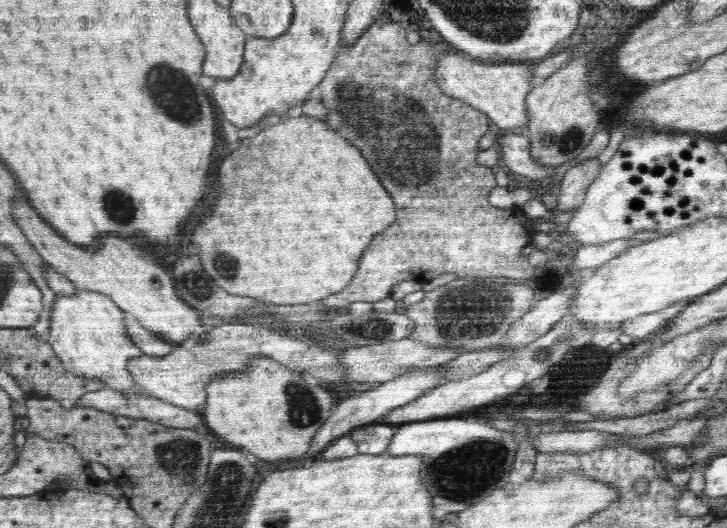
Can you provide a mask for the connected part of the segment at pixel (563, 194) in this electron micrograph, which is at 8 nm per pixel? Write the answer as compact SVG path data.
M597 158L576 163L568 168L560 182L560 194L557 195L557 209L560 212L572 212L582 206L588 187L596 180L600 172Z

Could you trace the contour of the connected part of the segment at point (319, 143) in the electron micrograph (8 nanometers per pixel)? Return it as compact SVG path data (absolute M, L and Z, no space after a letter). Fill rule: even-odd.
M300 115L299 117L288 117L276 122L270 128L262 130L252 138L242 139L242 146L232 152L218 168L218 200L208 214L190 234L190 238L185 236L184 241L190 240L194 246L198 246L199 256L204 270L210 274L212 280L216 280L216 285L224 289L234 297L242 295L258 299L272 305L309 305L311 302L318 302L330 294L340 292L355 276L358 270L358 263L364 248L372 242L376 234L381 233L384 228L388 228L396 218L394 212L394 202L384 185L374 176L370 170L366 158L362 158L360 150L356 150L352 144L348 144L340 134L336 134L332 128L323 120L315 117Z

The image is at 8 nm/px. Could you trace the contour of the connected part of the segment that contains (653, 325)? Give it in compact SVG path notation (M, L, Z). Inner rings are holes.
M684 298L683 301L674 302L670 306L658 312L643 314L633 318L628 326L623 328L623 333L633 338L635 343L650 338L653 334L660 332L667 327L668 320L672 320L685 306L688 306L692 299Z

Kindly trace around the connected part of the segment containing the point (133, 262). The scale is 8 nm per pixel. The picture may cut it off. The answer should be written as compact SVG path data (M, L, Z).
M23 195L16 196L12 208L13 219L38 254L52 266L55 272L72 281L77 289L110 297L123 311L130 312L140 325L174 345L204 340L203 331L207 326L200 318L200 312L188 306L179 296L173 275L156 266L154 261L138 254L129 240L108 235L101 238L93 249L86 249L60 236L52 225L38 216Z

